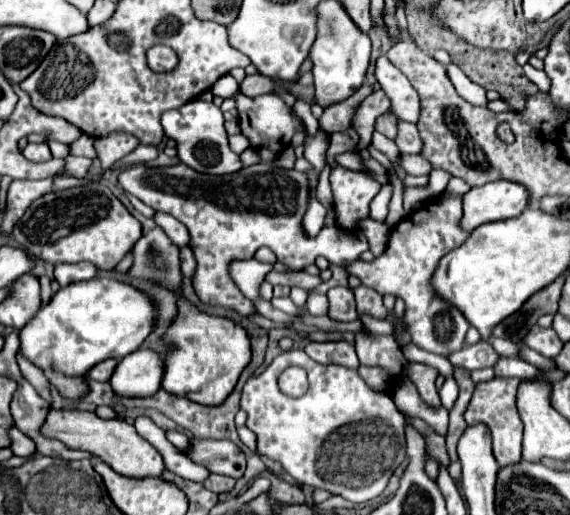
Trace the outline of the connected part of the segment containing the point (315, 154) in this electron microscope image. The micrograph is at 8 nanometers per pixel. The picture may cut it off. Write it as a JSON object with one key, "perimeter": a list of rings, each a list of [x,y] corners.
{"perimeter":[[[318,130],[318,134],[314,138],[306,136],[306,142],[304,142],[304,148],[308,152],[308,160],[314,164],[316,170],[322,170],[324,168],[324,152],[328,148],[326,144],[326,134]]]}

